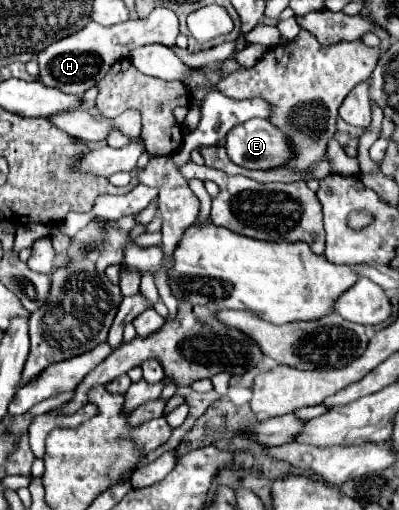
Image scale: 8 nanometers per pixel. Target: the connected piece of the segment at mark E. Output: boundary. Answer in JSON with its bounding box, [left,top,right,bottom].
[227,118,295,170]

